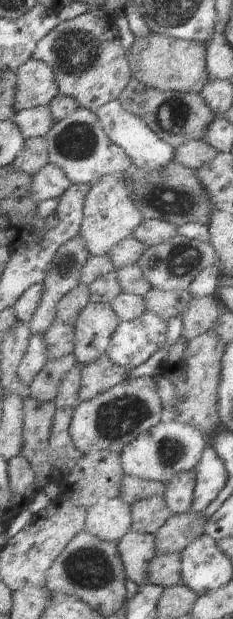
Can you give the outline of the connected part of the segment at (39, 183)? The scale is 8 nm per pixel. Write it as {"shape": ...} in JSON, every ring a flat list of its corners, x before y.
{"shape":[[51,163,45,165,32,178,31,194,36,202,59,199,72,186,64,172]]}

